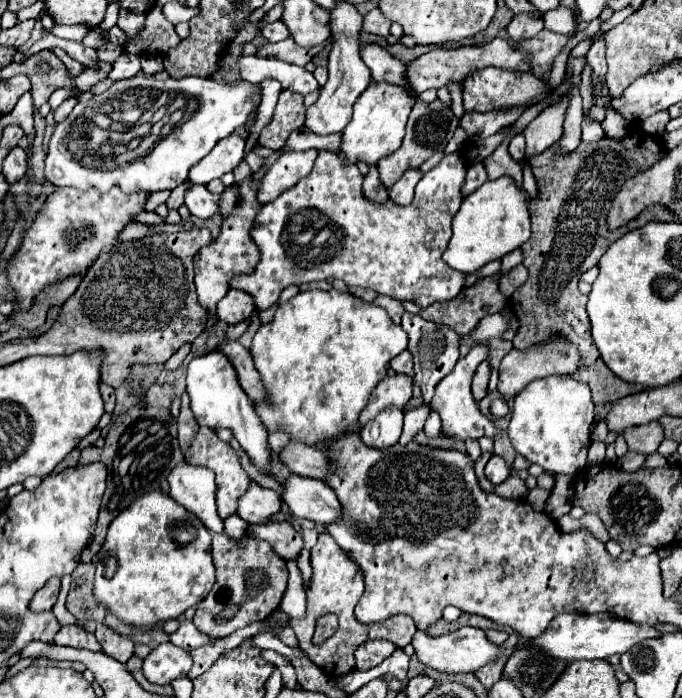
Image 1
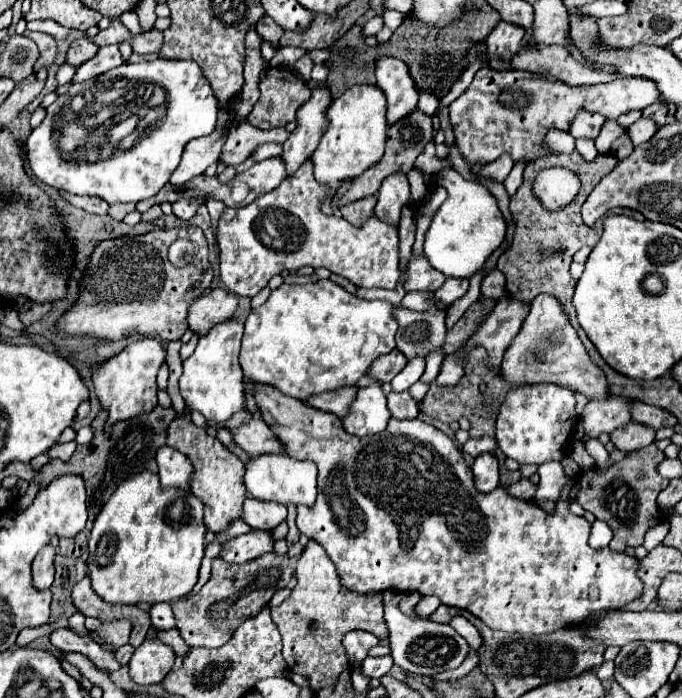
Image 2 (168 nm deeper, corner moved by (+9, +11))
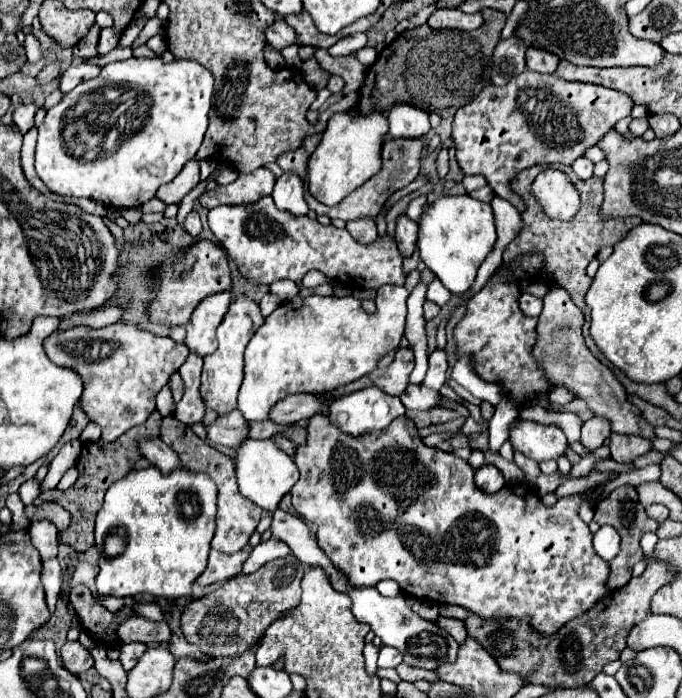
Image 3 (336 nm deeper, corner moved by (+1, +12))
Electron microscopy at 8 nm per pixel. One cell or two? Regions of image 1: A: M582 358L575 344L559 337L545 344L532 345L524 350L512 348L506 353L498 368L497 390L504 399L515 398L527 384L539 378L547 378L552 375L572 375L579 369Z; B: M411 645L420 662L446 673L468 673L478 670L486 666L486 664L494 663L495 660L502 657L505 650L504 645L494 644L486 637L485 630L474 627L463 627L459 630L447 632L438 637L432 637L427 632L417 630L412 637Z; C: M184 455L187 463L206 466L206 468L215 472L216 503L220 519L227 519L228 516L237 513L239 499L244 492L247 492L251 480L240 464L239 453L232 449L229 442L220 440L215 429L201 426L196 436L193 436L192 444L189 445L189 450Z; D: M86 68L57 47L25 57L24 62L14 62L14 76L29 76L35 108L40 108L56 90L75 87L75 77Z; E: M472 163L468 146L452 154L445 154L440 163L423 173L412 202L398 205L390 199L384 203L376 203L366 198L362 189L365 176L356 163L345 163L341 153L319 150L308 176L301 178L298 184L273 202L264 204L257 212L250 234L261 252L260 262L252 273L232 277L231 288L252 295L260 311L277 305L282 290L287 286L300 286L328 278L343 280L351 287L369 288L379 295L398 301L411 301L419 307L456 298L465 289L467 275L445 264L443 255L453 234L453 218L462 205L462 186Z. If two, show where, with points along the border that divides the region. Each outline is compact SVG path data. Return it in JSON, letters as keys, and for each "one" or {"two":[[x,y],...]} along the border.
{"A":"one","B":"one","C":"one","D":{"two":[[51,50],[64,64],[74,77]]},"E":"one"}

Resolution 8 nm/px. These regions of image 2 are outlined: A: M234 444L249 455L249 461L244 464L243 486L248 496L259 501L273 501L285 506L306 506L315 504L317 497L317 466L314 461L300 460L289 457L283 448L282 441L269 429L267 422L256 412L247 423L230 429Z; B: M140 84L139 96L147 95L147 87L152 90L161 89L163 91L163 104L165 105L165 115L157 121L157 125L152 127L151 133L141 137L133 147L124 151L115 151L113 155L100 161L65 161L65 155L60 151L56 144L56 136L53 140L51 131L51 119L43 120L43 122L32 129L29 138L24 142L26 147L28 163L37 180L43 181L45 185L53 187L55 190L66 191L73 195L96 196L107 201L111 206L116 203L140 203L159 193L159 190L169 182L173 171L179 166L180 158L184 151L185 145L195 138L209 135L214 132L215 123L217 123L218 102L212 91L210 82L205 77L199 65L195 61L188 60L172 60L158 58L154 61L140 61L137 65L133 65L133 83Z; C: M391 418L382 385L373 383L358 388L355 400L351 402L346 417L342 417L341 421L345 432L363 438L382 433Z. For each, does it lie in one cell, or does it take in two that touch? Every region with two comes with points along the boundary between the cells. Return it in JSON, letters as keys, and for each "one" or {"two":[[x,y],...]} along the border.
{"A":{"two":[[285,452],[265,452],[250,458]]},"B":"one","C":"one"}

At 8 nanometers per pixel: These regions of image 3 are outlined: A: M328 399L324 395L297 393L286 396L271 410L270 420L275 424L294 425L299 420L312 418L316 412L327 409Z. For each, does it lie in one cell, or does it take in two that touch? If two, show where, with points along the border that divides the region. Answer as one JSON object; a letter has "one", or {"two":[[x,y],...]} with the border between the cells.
{"A":"one"}

